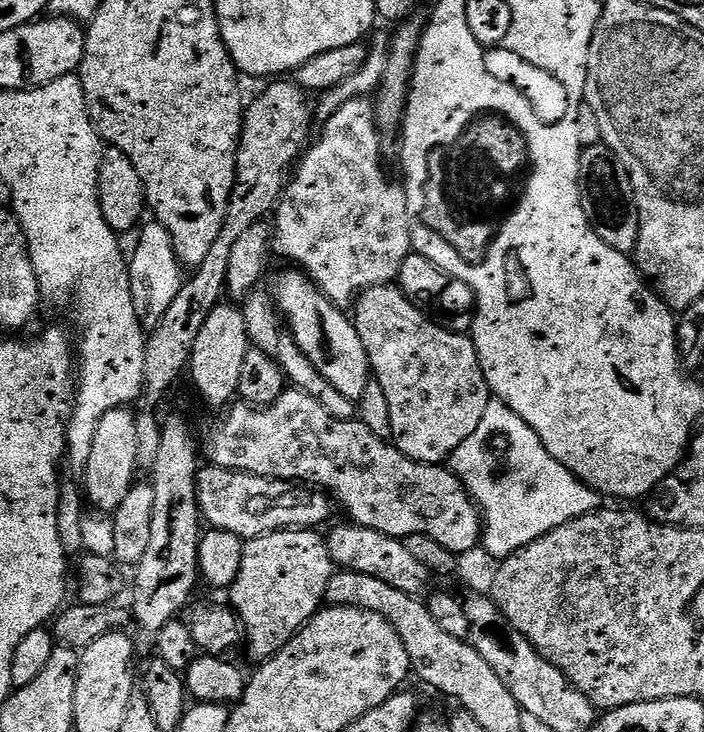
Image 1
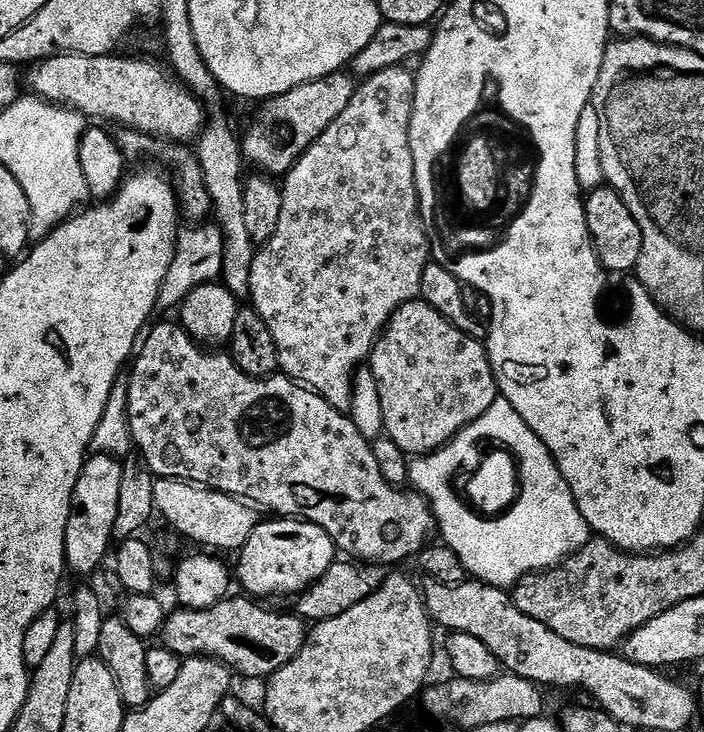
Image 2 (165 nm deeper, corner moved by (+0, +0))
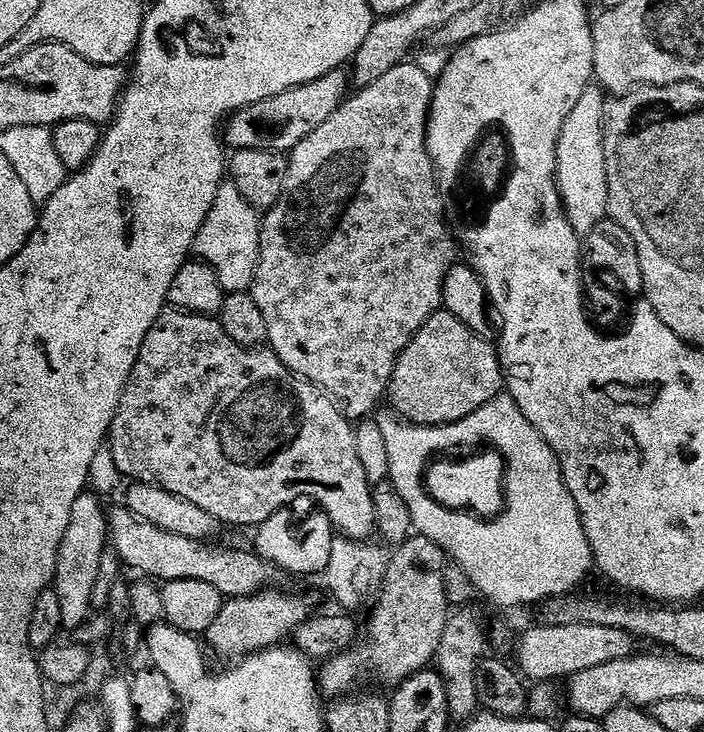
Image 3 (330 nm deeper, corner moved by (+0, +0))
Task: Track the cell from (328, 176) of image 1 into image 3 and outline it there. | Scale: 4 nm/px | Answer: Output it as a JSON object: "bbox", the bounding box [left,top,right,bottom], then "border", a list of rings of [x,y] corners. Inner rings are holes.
{"bbox":[250,62,458,422],"border":[[[405,62],[394,66],[394,70],[390,70],[390,74],[382,74],[382,78],[378,78],[378,82],[374,82],[374,86],[366,86],[359,89],[355,94],[349,95],[344,101],[344,105],[334,114],[330,114],[330,118],[326,118],[326,122],[322,122],[322,126],[318,126],[318,130],[314,130],[314,134],[310,134],[310,138],[306,138],[302,142],[298,142],[298,146],[288,156],[288,177],[286,178],[286,186],[282,190],[282,198],[276,203],[272,209],[263,217],[262,227],[260,230],[260,261],[258,262],[258,270],[256,277],[250,289],[254,302],[258,302],[258,306],[262,310],[262,315],[266,318],[266,330],[268,331],[268,344],[277,358],[283,362],[287,368],[299,376],[302,380],[309,380],[311,384],[316,385],[321,392],[327,392],[333,400],[342,405],[342,411],[349,421],[359,422],[373,415],[372,411],[379,406],[388,394],[388,383],[394,374],[394,366],[398,362],[398,358],[402,354],[402,350],[406,346],[410,346],[410,342],[418,334],[418,330],[422,330],[422,326],[426,326],[426,322],[435,312],[441,311],[444,307],[444,283],[446,282],[446,274],[450,274],[452,267],[458,263],[456,256],[456,248],[458,252],[458,241],[454,235],[453,229],[450,227],[449,217],[446,215],[446,201],[440,195],[440,181],[436,179],[436,168],[432,165],[432,156],[428,153],[428,115],[432,112],[432,93],[434,91],[433,77],[428,77],[418,65],[413,62]]]}

